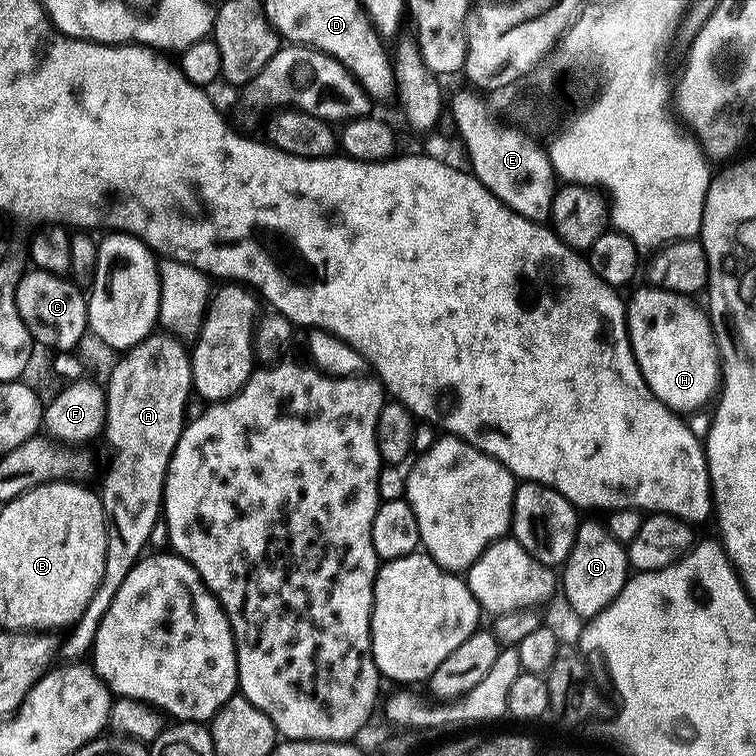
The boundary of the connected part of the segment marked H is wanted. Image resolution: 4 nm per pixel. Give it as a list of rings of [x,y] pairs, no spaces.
[[[663,286],[640,288],[626,300],[628,318],[628,341],[632,344],[632,353],[640,367],[644,381],[650,390],[666,407],[677,413],[685,414],[691,408],[700,407],[712,394],[717,393],[722,380],[720,353],[716,350],[716,339],[712,333],[712,321],[703,307],[695,303],[693,297],[683,296],[681,292],[672,292]]]

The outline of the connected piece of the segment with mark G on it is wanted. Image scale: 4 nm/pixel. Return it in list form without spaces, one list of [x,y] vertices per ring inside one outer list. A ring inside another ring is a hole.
[[[588,520],[577,527],[572,552],[564,561],[562,571],[562,592],[564,588],[569,606],[583,618],[591,618],[622,591],[630,575],[630,565],[625,545],[617,542],[601,521],[599,524],[596,520]]]

